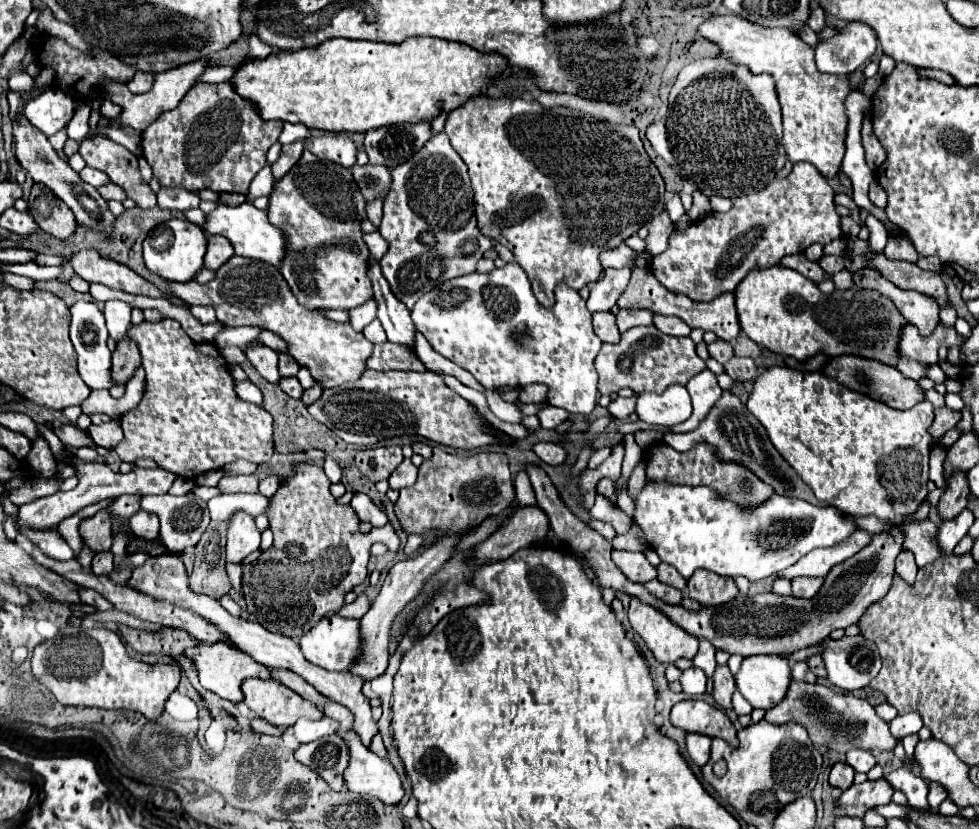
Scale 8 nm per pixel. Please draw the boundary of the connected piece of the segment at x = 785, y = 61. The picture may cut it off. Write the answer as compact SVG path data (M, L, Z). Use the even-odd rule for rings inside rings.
M725 14L707 20L699 34L715 42L721 54L735 64L745 64L753 74L767 72L777 82L783 108L783 148L795 162L811 162L825 178L835 178L841 170L847 136L845 98L853 92L847 76L821 76L813 64L813 48L789 28L765 28L745 18Z

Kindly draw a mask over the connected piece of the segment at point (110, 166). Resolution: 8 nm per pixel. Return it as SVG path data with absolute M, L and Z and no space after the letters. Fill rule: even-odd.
M95 136L81 142L79 154L87 162L87 166L105 172L113 184L121 186L127 198L131 198L139 208L151 210L157 206L155 192L141 178L141 172L137 168L137 156L131 154L127 148L115 144L109 138Z

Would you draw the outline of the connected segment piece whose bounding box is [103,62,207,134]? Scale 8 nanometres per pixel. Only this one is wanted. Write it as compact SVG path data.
M193 62L193 64L185 64L185 66L173 68L173 72L161 72L161 74L155 76L155 86L147 94L133 94L133 92L129 92L129 88L125 84L105 84L103 98L107 98L107 100L115 102L117 106L121 106L121 116L117 118L119 124L121 124L121 128L133 128L135 132L141 134L163 112L177 108L177 104L181 102L181 98L187 94L187 90L195 84L195 78L205 68L207 68L207 62Z

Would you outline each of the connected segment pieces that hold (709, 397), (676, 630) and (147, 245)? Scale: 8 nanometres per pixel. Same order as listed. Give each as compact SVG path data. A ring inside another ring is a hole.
M703 370L701 374L693 376L693 380L689 380L687 390L693 398L693 414L687 422L671 426L671 432L689 432L693 428L697 428L697 424L707 416L709 408L713 408L713 404L719 400L721 396L721 388L717 386L717 378L713 372Z
M631 600L629 624L645 640L657 662L673 664L679 658L693 660L697 654L699 640L695 636L689 636L665 614L641 604L639 600Z
M169 220L155 226L143 242L143 258L147 268L167 282L189 282L203 268L207 238L203 230L187 220Z

